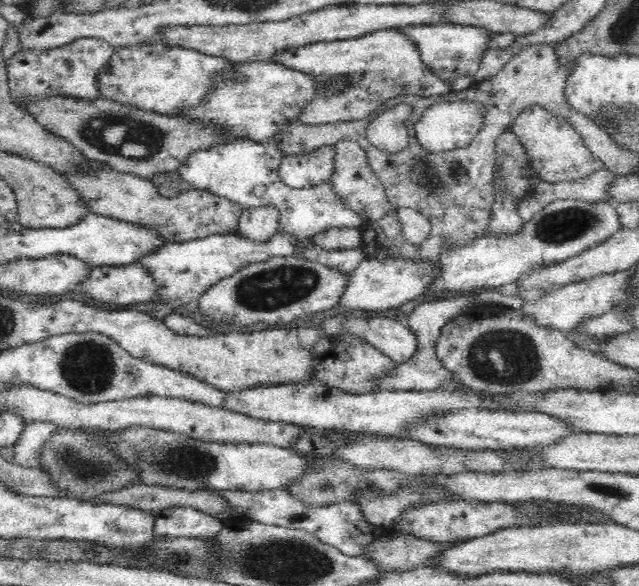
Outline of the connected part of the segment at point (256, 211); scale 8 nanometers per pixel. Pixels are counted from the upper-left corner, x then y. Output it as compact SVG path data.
M273 204L242 210L239 235L249 239L269 240L280 231L282 214Z

